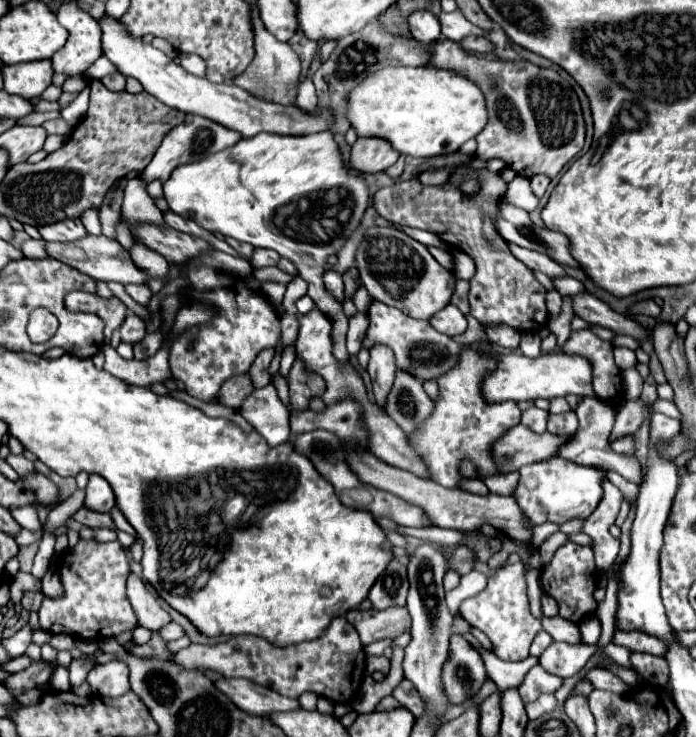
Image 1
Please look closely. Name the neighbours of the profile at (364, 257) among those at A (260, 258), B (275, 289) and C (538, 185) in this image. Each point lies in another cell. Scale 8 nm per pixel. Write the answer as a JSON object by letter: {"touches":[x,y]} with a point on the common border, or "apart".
{"A":"apart","B":"apart","C":"apart"}

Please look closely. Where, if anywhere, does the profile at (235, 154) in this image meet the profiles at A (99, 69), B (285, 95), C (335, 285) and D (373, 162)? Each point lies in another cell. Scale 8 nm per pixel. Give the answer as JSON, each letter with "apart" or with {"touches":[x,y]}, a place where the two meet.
{"A":"apart","B":"apart","C":{"touches":[329,290]},"D":{"touches":[353,170]}}

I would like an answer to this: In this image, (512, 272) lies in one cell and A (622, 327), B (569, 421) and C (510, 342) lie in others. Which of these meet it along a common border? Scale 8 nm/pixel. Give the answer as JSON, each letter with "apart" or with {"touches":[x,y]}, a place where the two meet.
{"A":"apart","B":"apart","C":{"touches":[505,326]}}

